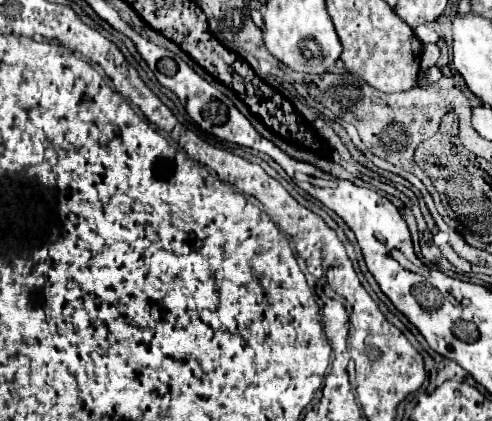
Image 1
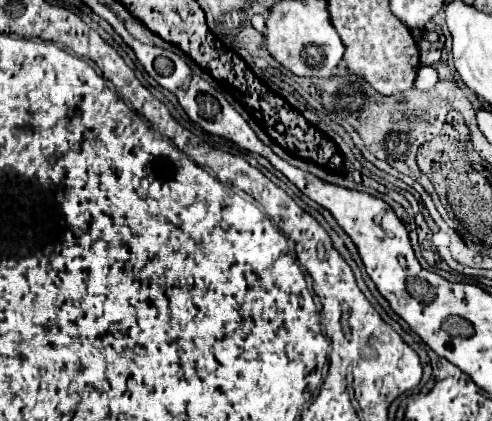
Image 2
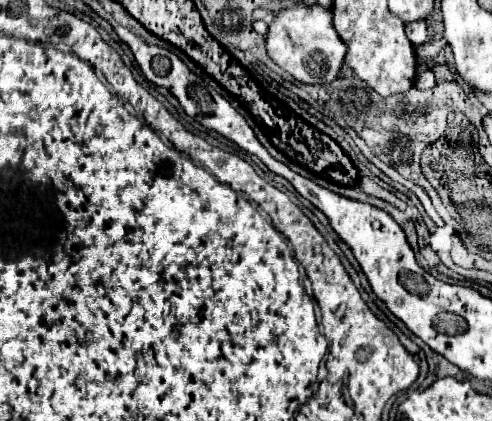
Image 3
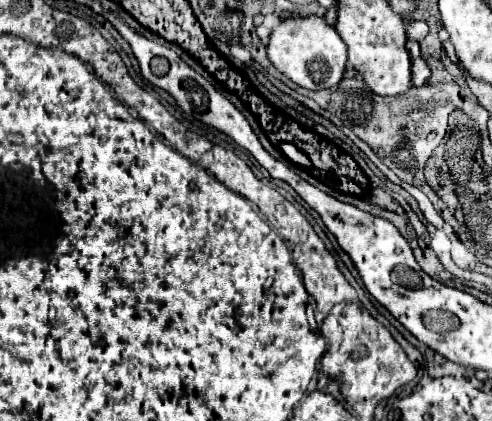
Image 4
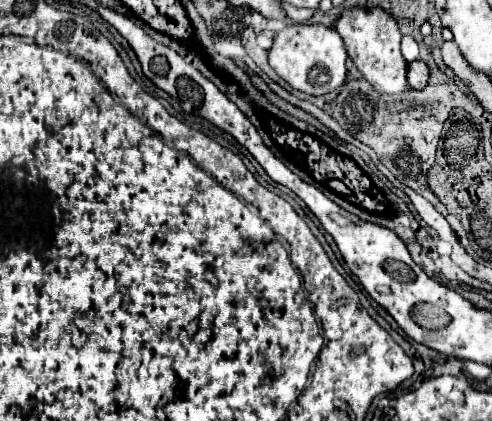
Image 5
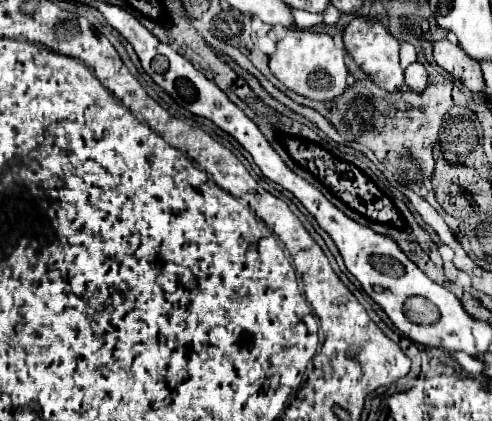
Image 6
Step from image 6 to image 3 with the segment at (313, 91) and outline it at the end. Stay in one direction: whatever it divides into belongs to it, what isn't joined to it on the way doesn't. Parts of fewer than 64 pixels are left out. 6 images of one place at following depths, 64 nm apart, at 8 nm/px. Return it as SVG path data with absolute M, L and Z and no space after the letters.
M298 2L274 14L274 20L266 34L266 50L268 56L298 82L318 86L330 84L338 76L346 54L346 46L332 26L330 8L318 2Z

